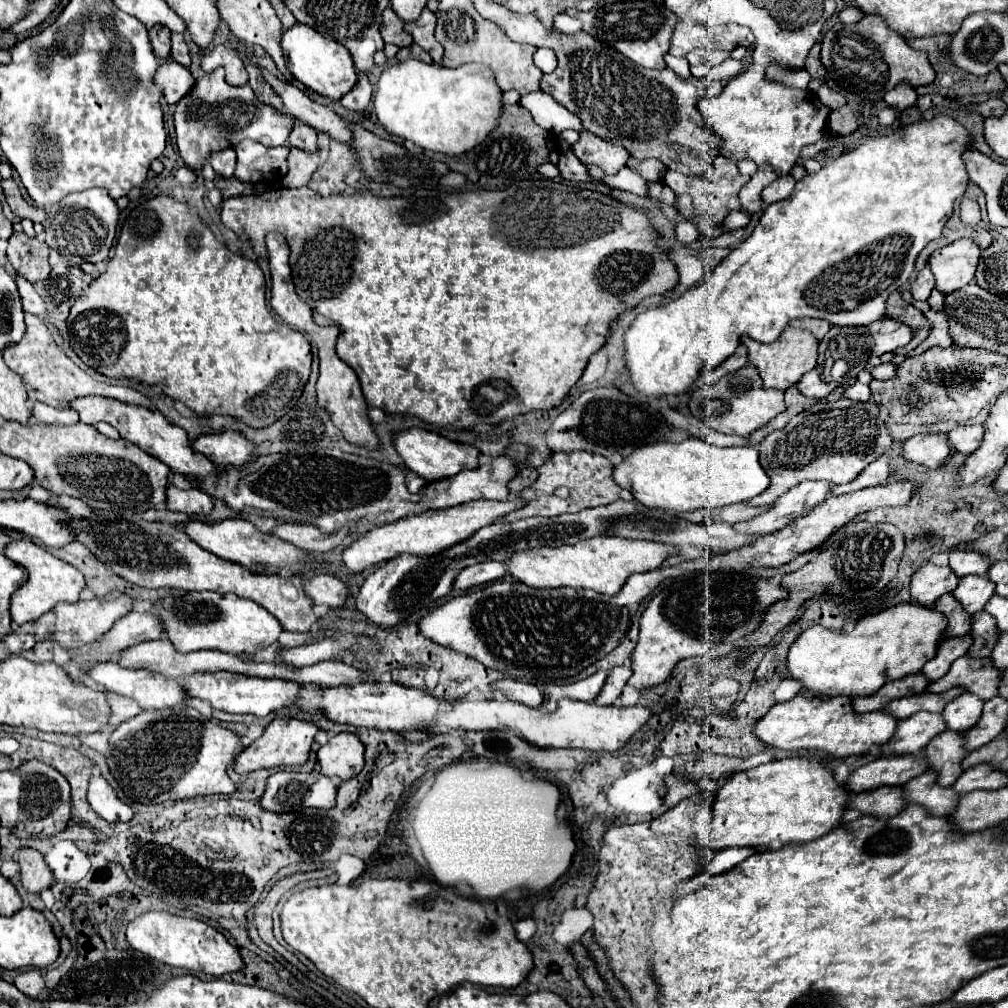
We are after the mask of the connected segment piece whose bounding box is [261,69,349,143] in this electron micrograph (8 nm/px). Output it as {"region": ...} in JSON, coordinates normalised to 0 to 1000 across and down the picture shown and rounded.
{"region":[[[259,68],[259,72],[261,72],[263,82],[267,82],[271,86],[271,90],[281,98],[287,114],[291,114],[299,122],[305,122],[305,124],[313,126],[314,130],[320,130],[320,132],[332,136],[334,140],[346,142],[346,130],[342,128],[340,118],[332,110],[328,110],[322,104],[316,104],[316,102],[309,100],[307,94],[299,86],[295,86],[293,82],[287,82],[287,80],[279,82],[265,68]]]}

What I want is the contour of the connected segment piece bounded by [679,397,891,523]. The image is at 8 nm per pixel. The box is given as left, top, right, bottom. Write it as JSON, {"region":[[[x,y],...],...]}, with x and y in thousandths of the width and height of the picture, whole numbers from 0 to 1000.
{"region":[[[832,396],[828,400],[809,400],[805,406],[789,412],[777,426],[763,430],[753,439],[753,459],[765,475],[765,481],[759,489],[747,493],[745,501],[729,499],[711,505],[695,505],[686,507],[674,513],[680,513],[688,519],[703,519],[703,517],[719,517],[731,519],[741,517],[753,509],[759,509],[761,503],[747,501],[765,501],[781,489],[785,483],[793,481],[799,475],[818,475],[828,481],[846,477],[862,459],[872,455],[884,443],[884,432],[874,416],[874,406],[870,400]]]}

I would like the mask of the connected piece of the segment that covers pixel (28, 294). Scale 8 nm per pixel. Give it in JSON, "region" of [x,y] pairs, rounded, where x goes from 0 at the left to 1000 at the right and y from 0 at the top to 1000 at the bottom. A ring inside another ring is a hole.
{"region":[[[15,275],[17,279],[17,285],[19,285],[19,291],[21,291],[21,299],[23,299],[23,307],[31,313],[37,313],[39,316],[45,314],[47,311],[47,303],[43,301],[43,297],[35,291],[33,283],[29,279],[25,279],[23,275]]]}

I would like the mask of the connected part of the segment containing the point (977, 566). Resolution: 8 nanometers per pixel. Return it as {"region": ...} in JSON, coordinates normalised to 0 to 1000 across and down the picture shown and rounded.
{"region":[[[941,547],[941,563],[949,572],[959,572],[959,570],[977,570],[981,564],[983,557],[971,549],[965,547]]]}

